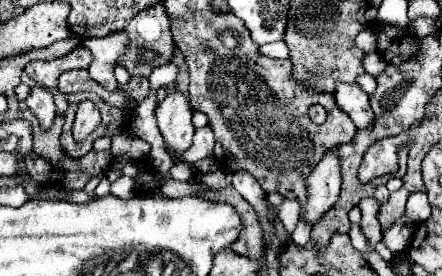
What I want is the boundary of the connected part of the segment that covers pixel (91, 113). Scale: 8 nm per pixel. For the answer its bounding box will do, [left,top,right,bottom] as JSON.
[73,100,101,142]

